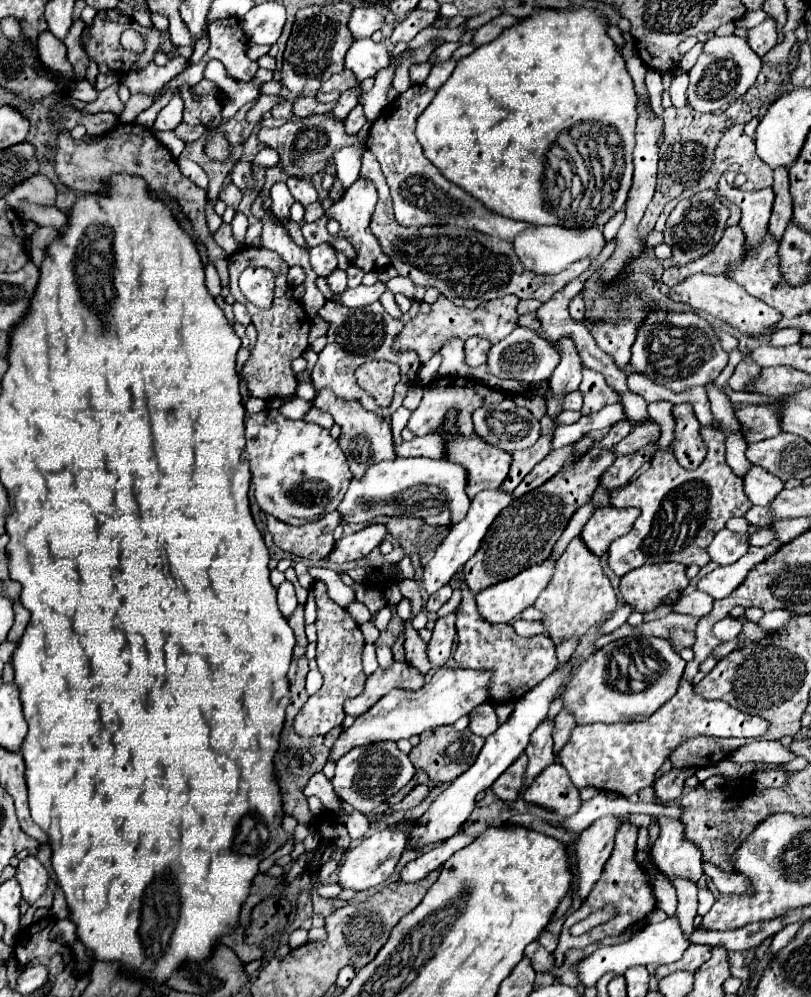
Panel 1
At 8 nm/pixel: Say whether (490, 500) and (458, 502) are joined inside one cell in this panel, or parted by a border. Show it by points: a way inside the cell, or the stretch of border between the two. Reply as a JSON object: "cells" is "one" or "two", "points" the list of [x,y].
{"cells":"two","points":[[452,525],[461,522],[466,517],[466,514],[470,509],[471,499]]}

